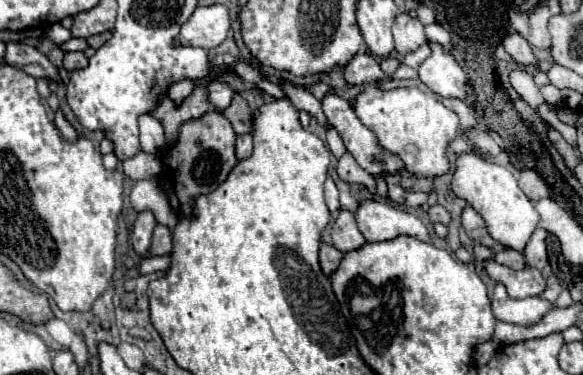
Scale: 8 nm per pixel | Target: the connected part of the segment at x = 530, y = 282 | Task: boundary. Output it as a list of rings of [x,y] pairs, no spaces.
[[[494,259],[484,261],[484,267],[490,279],[496,279],[498,283],[506,285],[510,297],[532,297],[540,295],[546,289],[546,281],[542,279],[538,269],[526,267],[522,271],[514,271],[510,267],[496,263]]]

